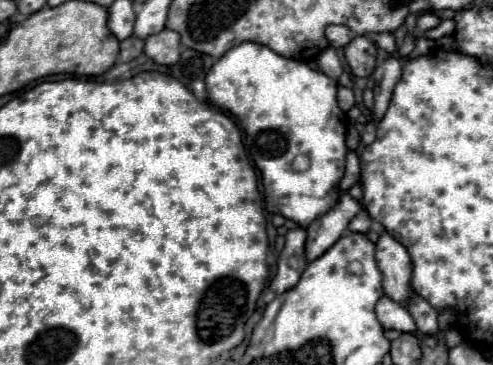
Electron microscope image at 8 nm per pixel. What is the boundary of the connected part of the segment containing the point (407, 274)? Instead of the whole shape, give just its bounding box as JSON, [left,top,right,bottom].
[375,230,413,304]

